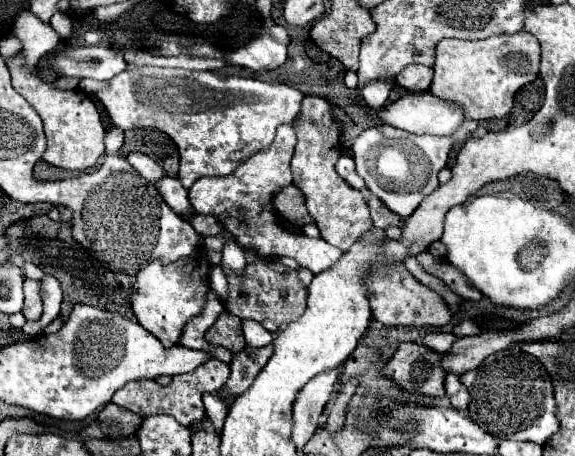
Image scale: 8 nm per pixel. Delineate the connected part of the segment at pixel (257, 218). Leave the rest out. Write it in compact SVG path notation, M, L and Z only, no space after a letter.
M291 124L279 126L275 140L267 150L261 150L253 154L247 162L243 162L233 174L225 178L199 178L191 190L189 200L197 214L211 214L219 218L225 226L225 230L235 238L235 242L255 252L257 256L291 256L297 260L299 266L309 268L313 274L323 272L329 268L337 258L341 258L341 250L327 244L323 238L307 238L303 234L291 234L287 232L279 222L277 214L273 210L273 196L291 184L293 176L289 170L289 162L293 158L295 150L295 130Z

